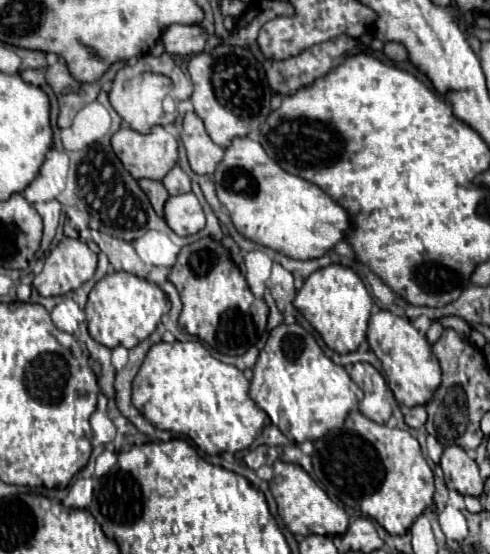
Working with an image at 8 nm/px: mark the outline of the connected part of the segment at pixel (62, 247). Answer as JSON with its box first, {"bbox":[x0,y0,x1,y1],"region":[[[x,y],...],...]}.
{"bbox":[32,238,96,296],"region":[[[64,238],[56,248],[52,248],[32,286],[42,296],[62,296],[90,280],[94,270],[96,254],[84,242]]]}

